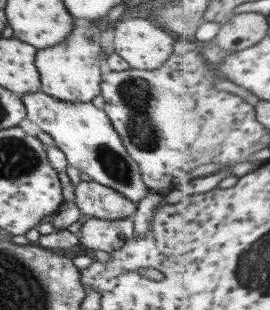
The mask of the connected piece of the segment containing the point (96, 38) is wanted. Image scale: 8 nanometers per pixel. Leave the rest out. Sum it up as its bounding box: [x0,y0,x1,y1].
[34,21,103,103]

